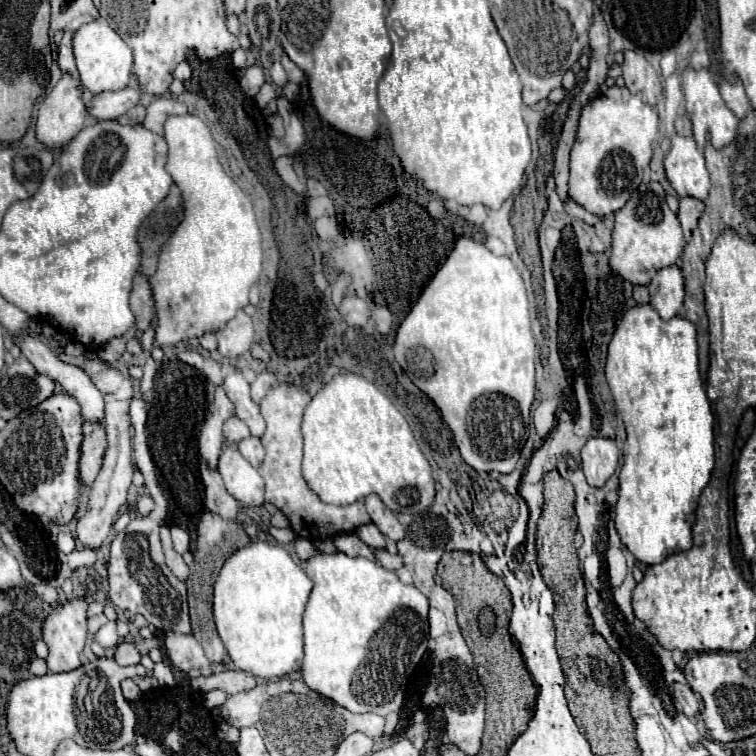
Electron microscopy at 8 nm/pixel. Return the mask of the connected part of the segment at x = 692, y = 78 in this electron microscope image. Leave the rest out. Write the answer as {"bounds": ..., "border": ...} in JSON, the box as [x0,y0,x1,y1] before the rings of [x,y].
{"bounds":[681,68,737,150],"border":[[[687,68],[681,72],[681,78],[683,78],[683,90],[685,90],[685,110],[687,110],[687,116],[693,124],[693,138],[699,146],[699,150],[705,148],[705,142],[707,142],[707,134],[709,134],[709,140],[711,144],[721,150],[723,146],[727,146],[729,142],[733,142],[735,138],[735,132],[737,132],[737,118],[735,114],[725,106],[721,94],[719,94],[719,88],[713,80],[713,76],[707,72],[707,70],[693,70],[693,68]]]}

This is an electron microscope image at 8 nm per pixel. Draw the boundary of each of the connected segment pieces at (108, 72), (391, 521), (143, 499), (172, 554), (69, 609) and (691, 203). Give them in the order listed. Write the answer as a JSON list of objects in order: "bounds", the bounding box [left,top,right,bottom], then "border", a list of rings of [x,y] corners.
[{"bounds":[73,18,133,94],"border":[[[97,18],[75,30],[73,54],[75,54],[75,62],[77,62],[77,70],[79,70],[79,80],[81,80],[83,88],[87,88],[89,92],[99,94],[105,90],[121,90],[129,84],[133,52],[121,40],[121,36],[107,24],[105,18]]]},{"bounds":[365,494,405,542],"border":[[[369,494],[365,498],[365,506],[367,512],[371,516],[371,522],[391,540],[399,542],[401,538],[405,538],[405,530],[401,526],[401,522],[397,520],[397,516],[381,502],[381,498],[377,498],[377,494]]]},{"bounds":[135,494,155,516],"border":[[[139,494],[139,496],[135,498],[135,502],[137,502],[137,510],[139,510],[141,516],[147,516],[147,514],[153,510],[153,506],[155,506],[153,498],[151,498],[151,496],[143,496],[143,494]]]},{"bounds":[161,524,189,580],"border":[[[165,524],[161,526],[161,544],[163,544],[163,552],[165,552],[165,560],[167,560],[169,570],[171,570],[179,580],[187,580],[187,576],[189,576],[189,566],[185,564],[185,560],[181,558],[181,554],[177,554],[177,552],[173,550],[171,534],[169,534],[169,528],[167,528]]]},{"bounds":[43,598,87,672],"border":[[[75,598],[63,604],[57,604],[49,616],[43,620],[43,640],[49,648],[49,670],[51,672],[69,672],[81,666],[81,652],[87,640],[87,600]]]},{"bounds":[677,198,705,238],"border":[[[681,198],[681,206],[679,206],[677,218],[679,218],[681,226],[683,226],[685,238],[689,238],[693,228],[697,226],[697,220],[703,214],[703,208],[705,208],[703,202],[697,200],[697,198]]]}]

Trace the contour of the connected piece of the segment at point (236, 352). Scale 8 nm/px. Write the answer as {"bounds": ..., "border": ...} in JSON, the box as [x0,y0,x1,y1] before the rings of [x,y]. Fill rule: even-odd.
{"bounds":[217,312,253,358],"border":[[[239,312],[225,330],[217,332],[219,354],[225,358],[235,358],[245,354],[253,344],[253,322],[245,312]]]}

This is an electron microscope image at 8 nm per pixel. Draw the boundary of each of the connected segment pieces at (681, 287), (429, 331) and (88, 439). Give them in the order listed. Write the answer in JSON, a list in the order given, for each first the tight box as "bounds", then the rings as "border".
[{"bounds":[647,266,685,320],"border":[[[667,266],[657,270],[647,288],[651,294],[651,304],[663,320],[669,320],[681,312],[685,298],[685,278],[679,266]]]},{"bounds":[393,238,535,474],"border":[[[471,238],[457,240],[445,264],[401,322],[393,344],[395,360],[405,374],[441,410],[463,460],[477,472],[499,474],[513,472],[519,452],[527,442],[529,408],[535,396],[535,348],[529,300],[521,274],[507,256],[495,256]]]},{"bounds":[79,424,107,486],"border":[[[83,424],[83,442],[79,458],[79,478],[83,486],[89,486],[101,470],[103,454],[107,450],[107,436],[101,424]]]}]

